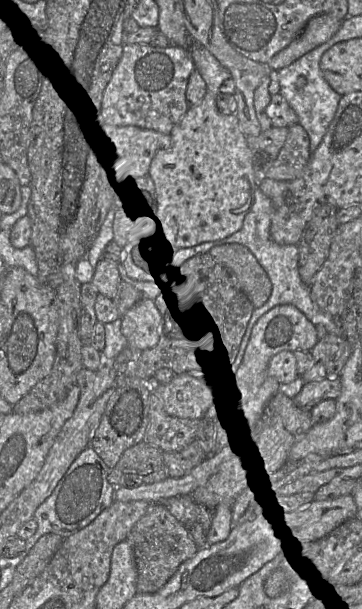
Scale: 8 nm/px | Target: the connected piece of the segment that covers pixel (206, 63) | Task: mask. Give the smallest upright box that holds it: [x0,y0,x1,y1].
[189,41,231,97]

